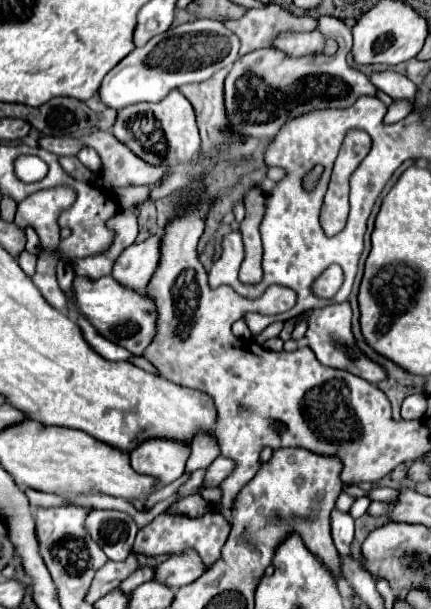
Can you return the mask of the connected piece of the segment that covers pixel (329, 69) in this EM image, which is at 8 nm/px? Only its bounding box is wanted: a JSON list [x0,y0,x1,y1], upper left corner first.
[224,16,376,138]

